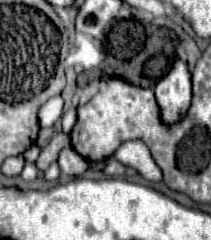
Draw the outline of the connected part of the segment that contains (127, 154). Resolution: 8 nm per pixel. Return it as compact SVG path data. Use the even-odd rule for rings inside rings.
M143 141L123 143L123 147L119 147L113 157L119 159L125 167L133 167L147 181L161 181L161 169L157 167L155 159L151 157L151 151Z

